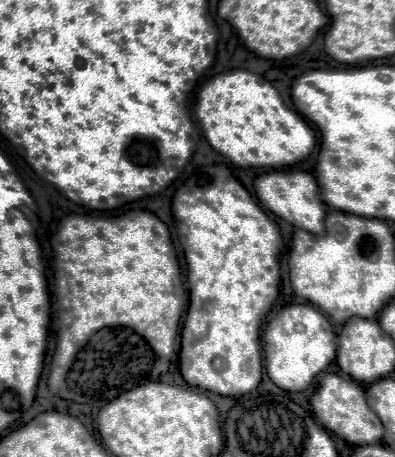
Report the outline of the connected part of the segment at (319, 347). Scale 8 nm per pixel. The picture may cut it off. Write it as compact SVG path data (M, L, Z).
M292 304L282 308L268 322L262 336L262 348L270 380L282 390L302 392L336 358L336 334L326 316L314 306Z

